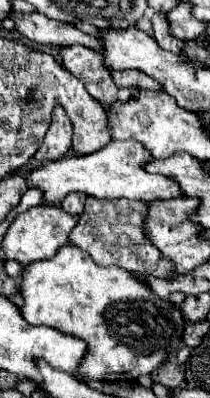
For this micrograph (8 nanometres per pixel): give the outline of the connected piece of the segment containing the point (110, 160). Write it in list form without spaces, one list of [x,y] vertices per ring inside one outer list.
[[[121,140],[121,142],[109,142],[105,148],[87,154],[87,156],[71,156],[57,162],[47,162],[35,170],[31,170],[25,180],[29,188],[37,188],[43,192],[43,204],[59,204],[67,194],[79,192],[85,196],[93,196],[97,200],[117,200],[117,198],[129,198],[129,200],[141,200],[141,202],[153,202],[153,200],[165,200],[181,196],[179,186],[159,174],[149,174],[141,166],[151,162],[149,152],[135,140]]]

